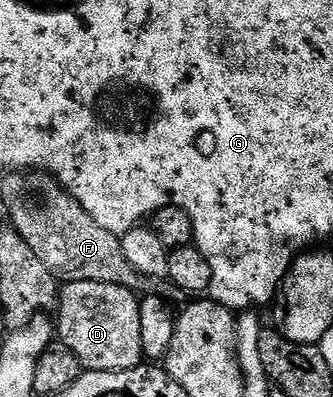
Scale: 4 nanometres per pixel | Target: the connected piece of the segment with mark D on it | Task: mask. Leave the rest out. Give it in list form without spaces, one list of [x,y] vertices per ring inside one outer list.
[[[77,281],[62,284],[57,312],[58,338],[79,358],[87,371],[128,371],[144,362],[141,345],[140,296],[119,285],[101,284],[99,281]]]

